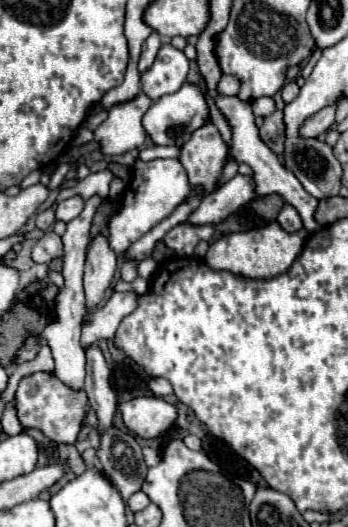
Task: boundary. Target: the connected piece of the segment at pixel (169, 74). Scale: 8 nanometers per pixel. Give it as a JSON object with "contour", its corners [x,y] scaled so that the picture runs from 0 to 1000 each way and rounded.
{"contour":[[[471,82],[454,97],[443,123],[408,139],[408,176],[437,192],[466,180],[506,176],[540,142],[540,112],[523,97],[500,93],[489,82]]]}

